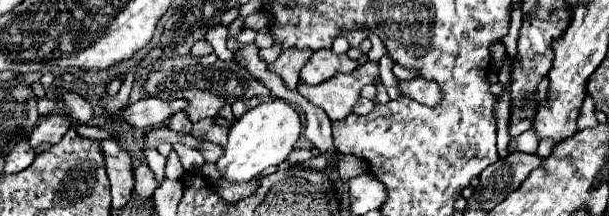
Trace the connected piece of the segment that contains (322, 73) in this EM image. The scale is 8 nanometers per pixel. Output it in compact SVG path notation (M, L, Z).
M330 49L314 51L310 61L300 71L300 83L306 85L318 85L322 81L328 81L336 73L352 73L356 69L356 61L352 61L348 55L336 55Z

